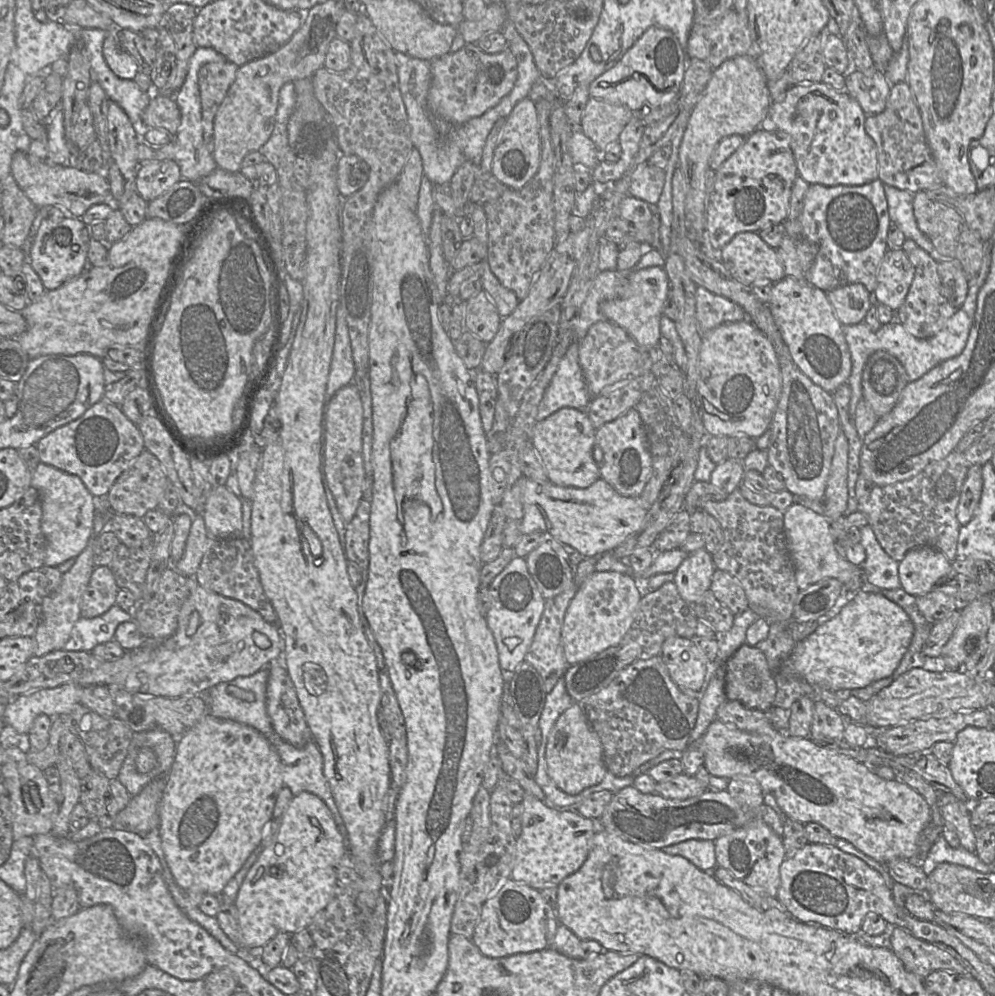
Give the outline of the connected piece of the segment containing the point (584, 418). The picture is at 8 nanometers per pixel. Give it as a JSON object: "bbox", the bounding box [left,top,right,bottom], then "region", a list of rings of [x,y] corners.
{"bbox":[532,407,602,488],"region":[[[564,407],[535,424],[532,443],[549,482],[561,487],[587,488],[600,478],[602,452],[587,410]]]}

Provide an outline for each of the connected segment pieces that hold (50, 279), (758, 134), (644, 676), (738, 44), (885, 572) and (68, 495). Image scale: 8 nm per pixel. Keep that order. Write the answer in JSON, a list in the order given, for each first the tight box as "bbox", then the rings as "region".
[{"bbox":[29,216,90,291],"region":[[[67,216],[59,221],[48,218],[39,221],[29,263],[40,277],[46,291],[58,289],[83,273],[90,238],[88,226],[81,218]]]},{"bbox":[705,127,798,253],"region":[[[761,127],[747,136],[741,146],[715,171],[715,184],[708,193],[705,250],[718,253],[736,234],[757,232],[786,219],[793,182],[798,175],[794,155],[785,132],[769,132]]]},{"bbox":[579,656,699,777],"region":[[[660,656],[633,662],[607,687],[579,704],[602,743],[607,772],[616,777],[631,775],[667,750],[684,751],[699,710],[698,699],[679,689]]]},{"bbox":[686,9,757,68],"region":[[[735,9],[729,11],[716,24],[700,25],[694,23],[686,48],[688,58],[702,60],[712,68],[719,67],[723,62],[737,56],[750,57],[757,60],[757,51],[751,38],[746,16],[739,16]]]},{"bbox":[860,524,901,589],"region":[[[867,524],[860,529],[860,544],[866,552],[866,559],[861,565],[867,583],[881,589],[901,588],[899,562],[893,560],[879,544],[873,530]]]},{"bbox":[31,462,95,567],"region":[[[40,462],[31,475],[31,486],[37,490],[42,504],[41,528],[46,538],[44,564],[58,567],[69,559],[76,559],[94,537],[95,499],[78,476],[53,466]]]}]

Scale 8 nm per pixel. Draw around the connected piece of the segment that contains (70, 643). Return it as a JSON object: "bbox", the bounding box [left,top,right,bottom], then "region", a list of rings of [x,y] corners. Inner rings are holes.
{"bbox":[64,605,132,653],"region":[[[117,605],[95,618],[80,617],[73,627],[64,650],[92,653],[97,645],[115,640],[117,627],[128,621],[132,621],[130,612]]]}

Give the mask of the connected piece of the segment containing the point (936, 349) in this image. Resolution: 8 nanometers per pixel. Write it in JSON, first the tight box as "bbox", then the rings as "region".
{"bbox":[843,307,972,413],"region":[[[963,307],[956,309],[955,313],[948,319],[943,328],[930,338],[916,338],[904,329],[902,324],[889,323],[882,324],[877,331],[872,331],[864,322],[851,325],[843,325],[843,333],[848,344],[852,371],[849,377],[851,389],[850,413],[855,413],[856,405],[863,399],[862,394],[862,374],[868,357],[877,350],[884,350],[895,356],[904,367],[908,381],[915,381],[926,374],[933,367],[945,360],[959,355],[969,336],[972,321],[968,318]]]}

